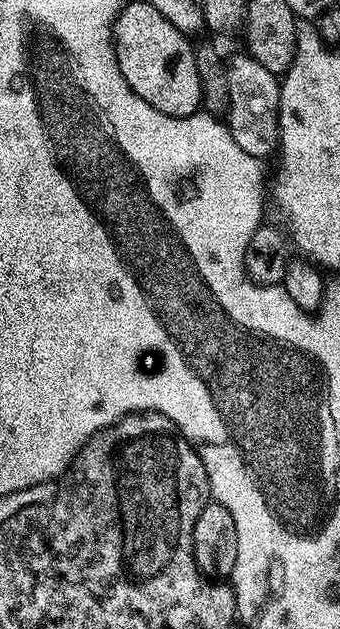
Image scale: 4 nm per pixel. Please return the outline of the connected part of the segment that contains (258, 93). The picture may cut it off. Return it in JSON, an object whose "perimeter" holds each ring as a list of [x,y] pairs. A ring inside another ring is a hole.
{"perimeter":[[[241,52],[226,63],[228,72],[228,96],[230,97],[230,112],[228,125],[230,140],[240,144],[248,156],[262,160],[270,153],[279,149],[278,141],[278,105],[280,104],[279,75],[268,72],[264,64],[260,64],[249,53]]]}

